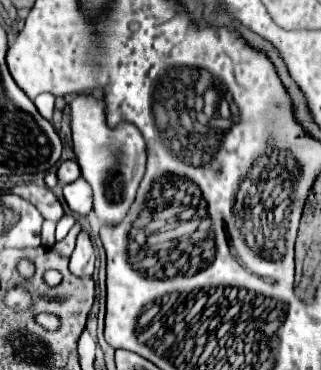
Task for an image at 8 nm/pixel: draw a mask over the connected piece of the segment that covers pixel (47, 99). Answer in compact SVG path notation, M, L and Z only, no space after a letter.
M42 93L42 95L38 95L36 99L34 99L34 105L36 105L36 109L40 111L40 115L44 117L44 119L52 119L52 113L54 113L54 95L52 93Z

